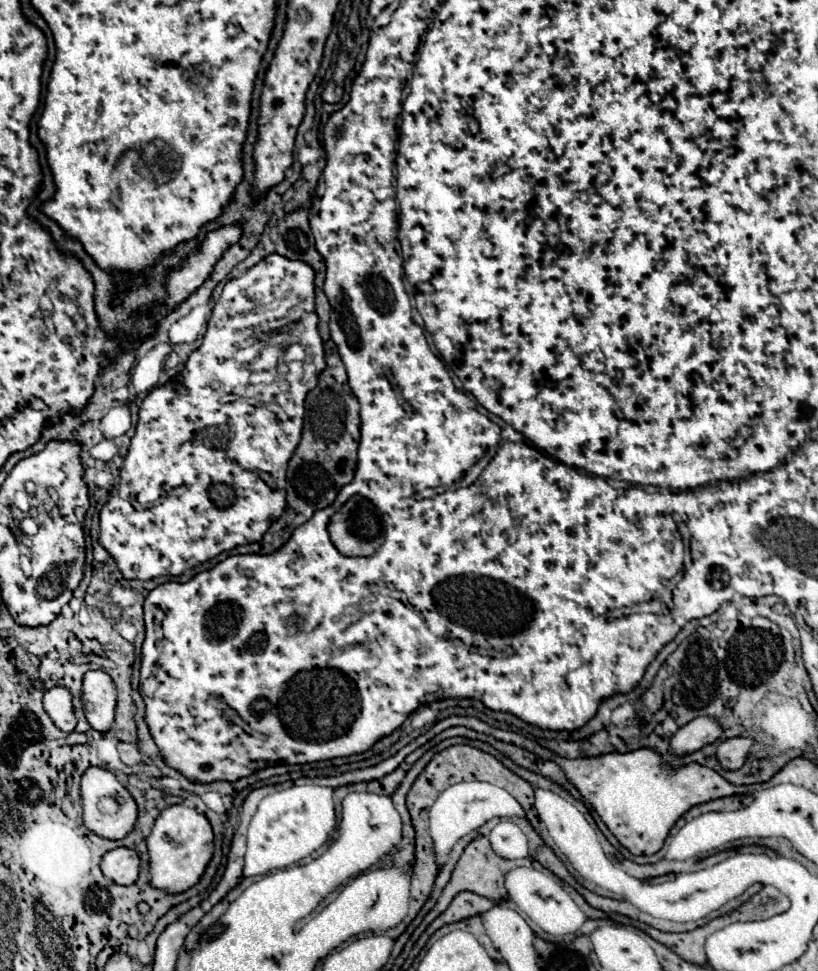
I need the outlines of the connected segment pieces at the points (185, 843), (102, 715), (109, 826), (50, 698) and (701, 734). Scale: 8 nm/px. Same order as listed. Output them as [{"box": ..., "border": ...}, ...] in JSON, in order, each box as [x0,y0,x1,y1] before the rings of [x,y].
[{"box":[146,804,214,894],"border":[[[184,804],[160,812],[146,840],[150,856],[150,884],[166,894],[180,894],[192,888],[204,874],[214,852],[214,834],[206,816]]]},{"box":[82,670,116,732],"border":[[[90,670],[82,678],[82,706],[88,724],[98,732],[108,732],[114,720],[116,686],[102,670]]]},{"box":[82,768,138,840],"border":[[[88,768],[82,776],[82,802],[84,802],[84,826],[108,840],[122,840],[134,828],[138,808],[130,792],[118,782],[118,778],[104,768]]]},{"box":[44,688,76,732],"border":[[[52,688],[44,694],[44,710],[52,718],[52,722],[62,730],[62,732],[72,732],[76,728],[76,716],[72,710],[72,696],[66,688]]]},{"box":[670,716,722,756],"border":[[[700,716],[686,726],[682,726],[672,738],[670,738],[670,752],[676,756],[692,754],[706,744],[712,744],[722,734],[722,728],[708,716]]]}]

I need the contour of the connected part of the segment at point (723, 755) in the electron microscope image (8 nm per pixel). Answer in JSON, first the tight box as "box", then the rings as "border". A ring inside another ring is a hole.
{"box":[716,738,754,770],"border":[[[728,738],[728,740],[720,742],[718,752],[716,752],[716,758],[718,758],[720,766],[724,770],[742,768],[752,744],[754,744],[754,740],[750,740],[750,738]]]}

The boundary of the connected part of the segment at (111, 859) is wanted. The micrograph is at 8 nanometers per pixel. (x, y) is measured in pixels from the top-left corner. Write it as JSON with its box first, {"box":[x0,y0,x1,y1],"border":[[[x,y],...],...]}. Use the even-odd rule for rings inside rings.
{"box":[100,848,140,886],"border":[[[114,848],[104,854],[100,868],[102,868],[102,874],[114,880],[116,884],[128,886],[128,884],[134,884],[138,878],[140,858],[136,856],[136,852],[128,848]]]}

